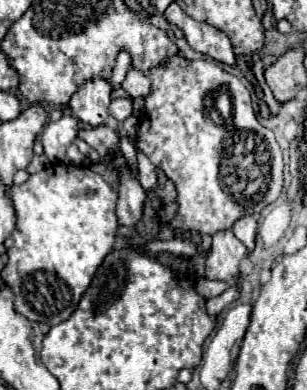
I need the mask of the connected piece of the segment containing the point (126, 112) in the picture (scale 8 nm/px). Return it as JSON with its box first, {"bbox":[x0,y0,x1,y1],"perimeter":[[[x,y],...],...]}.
{"bbox":[110,98,132,122],"perimeter":[[[116,98],[110,104],[110,114],[118,120],[124,122],[132,114],[132,98]]]}

